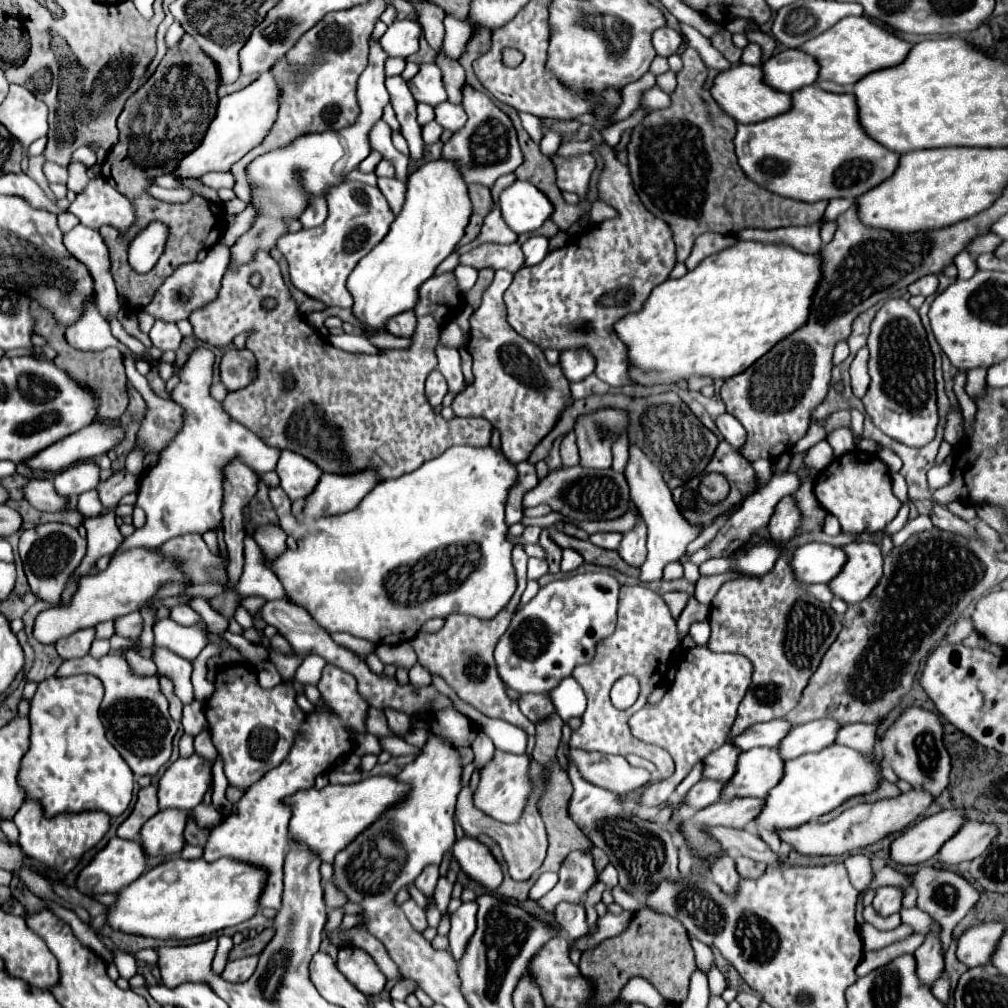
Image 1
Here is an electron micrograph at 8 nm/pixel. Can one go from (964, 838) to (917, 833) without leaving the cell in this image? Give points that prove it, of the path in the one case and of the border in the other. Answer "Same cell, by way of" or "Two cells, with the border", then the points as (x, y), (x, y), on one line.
Two cells, with the border (935, 859), (944, 842), (947, 842), (960, 829), (960, 826), (963, 826), (965, 821)

